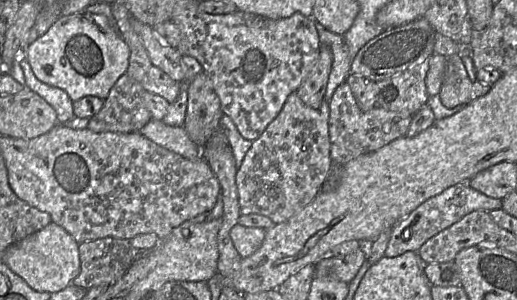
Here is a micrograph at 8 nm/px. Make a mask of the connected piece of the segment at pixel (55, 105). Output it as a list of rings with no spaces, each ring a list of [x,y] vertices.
[[[22,52],[16,56],[16,60],[23,70],[26,88],[38,94],[55,110],[58,124],[65,124],[73,119],[73,101],[68,94],[62,89],[40,82]]]

